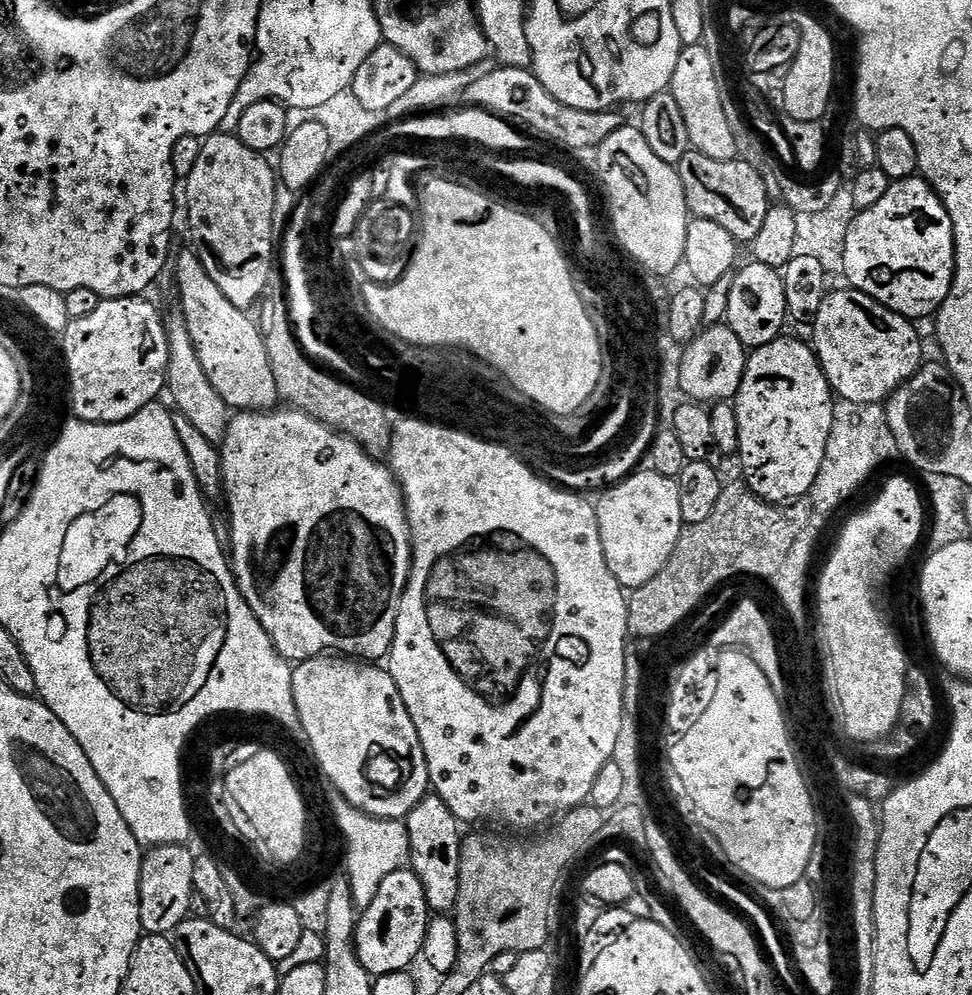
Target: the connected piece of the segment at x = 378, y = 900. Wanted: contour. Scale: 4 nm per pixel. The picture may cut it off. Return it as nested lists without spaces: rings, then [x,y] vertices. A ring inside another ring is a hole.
[[[405,868],[389,874],[359,915],[354,933],[357,960],[374,978],[407,971],[416,957],[423,953],[431,918],[425,887],[416,872]]]

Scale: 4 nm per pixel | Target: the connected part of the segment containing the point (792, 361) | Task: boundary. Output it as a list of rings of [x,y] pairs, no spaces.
[[[781,338],[774,342],[770,342],[766,346],[755,349],[755,351],[749,355],[748,365],[746,366],[744,377],[742,378],[742,386],[736,395],[734,407],[737,414],[738,442],[740,443],[738,455],[740,456],[742,466],[744,467],[743,479],[746,481],[748,487],[751,488],[752,493],[762,497],[762,499],[768,501],[769,504],[775,504],[777,506],[784,506],[789,502],[796,502],[800,497],[807,495],[814,484],[814,480],[821,476],[820,471],[822,470],[822,462],[824,461],[824,455],[826,454],[828,440],[832,437],[834,414],[836,413],[832,387],[828,385],[828,379],[822,370],[820,359],[816,357],[815,352],[813,352],[811,343],[804,341],[803,344],[800,340],[787,340],[787,338]]]

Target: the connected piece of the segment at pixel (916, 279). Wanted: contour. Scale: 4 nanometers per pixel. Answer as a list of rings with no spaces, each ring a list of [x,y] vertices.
[[[917,174],[905,180],[893,180],[886,194],[874,206],[857,211],[852,217],[852,225],[846,236],[844,266],[842,276],[857,292],[865,292],[882,306],[899,316],[907,316],[916,321],[924,317],[935,317],[942,302],[952,289],[952,279],[956,273],[956,239],[952,229],[952,219],[940,195]]]

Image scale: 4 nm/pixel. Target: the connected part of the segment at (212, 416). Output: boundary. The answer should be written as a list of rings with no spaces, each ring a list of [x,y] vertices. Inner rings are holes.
[[[176,310],[176,313],[166,320],[168,330],[168,382],[166,385],[167,395],[172,395],[176,403],[175,411],[184,415],[194,424],[195,429],[208,439],[212,445],[219,445],[224,436],[228,433],[230,423],[230,409],[227,402],[214,390],[210,378],[206,378],[206,370],[202,370],[202,362],[198,358],[196,343],[190,338],[188,324],[184,320],[183,311]]]

